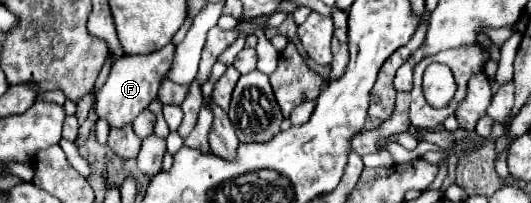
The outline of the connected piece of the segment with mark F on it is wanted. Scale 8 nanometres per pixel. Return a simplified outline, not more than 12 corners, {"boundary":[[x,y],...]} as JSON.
{"boundary":[[175,46],[115,60],[97,120],[123,128],[157,96]]}

